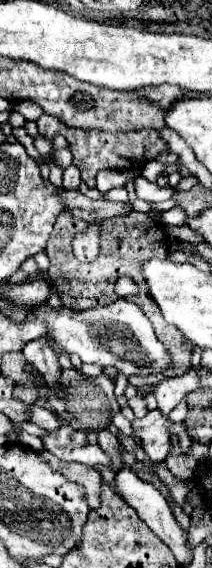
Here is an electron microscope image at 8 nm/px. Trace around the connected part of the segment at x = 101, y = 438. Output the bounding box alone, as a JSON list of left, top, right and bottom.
[98,430,122,468]

